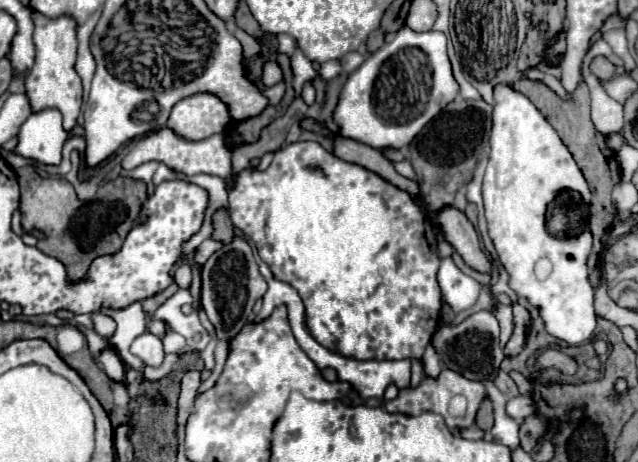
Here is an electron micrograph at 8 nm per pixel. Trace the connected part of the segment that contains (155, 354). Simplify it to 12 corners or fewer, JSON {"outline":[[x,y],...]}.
{"outline":[[148,333],[134,339],[130,351],[146,365],[164,361],[162,339]]}

